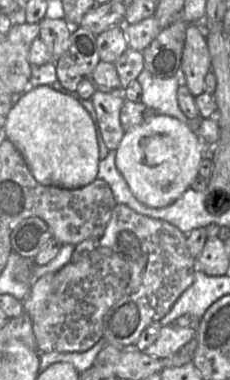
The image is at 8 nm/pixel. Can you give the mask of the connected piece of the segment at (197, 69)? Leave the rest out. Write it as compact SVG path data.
M188 24L181 70L192 95L201 95L204 92L205 77L211 71L211 59L204 29L198 24Z

